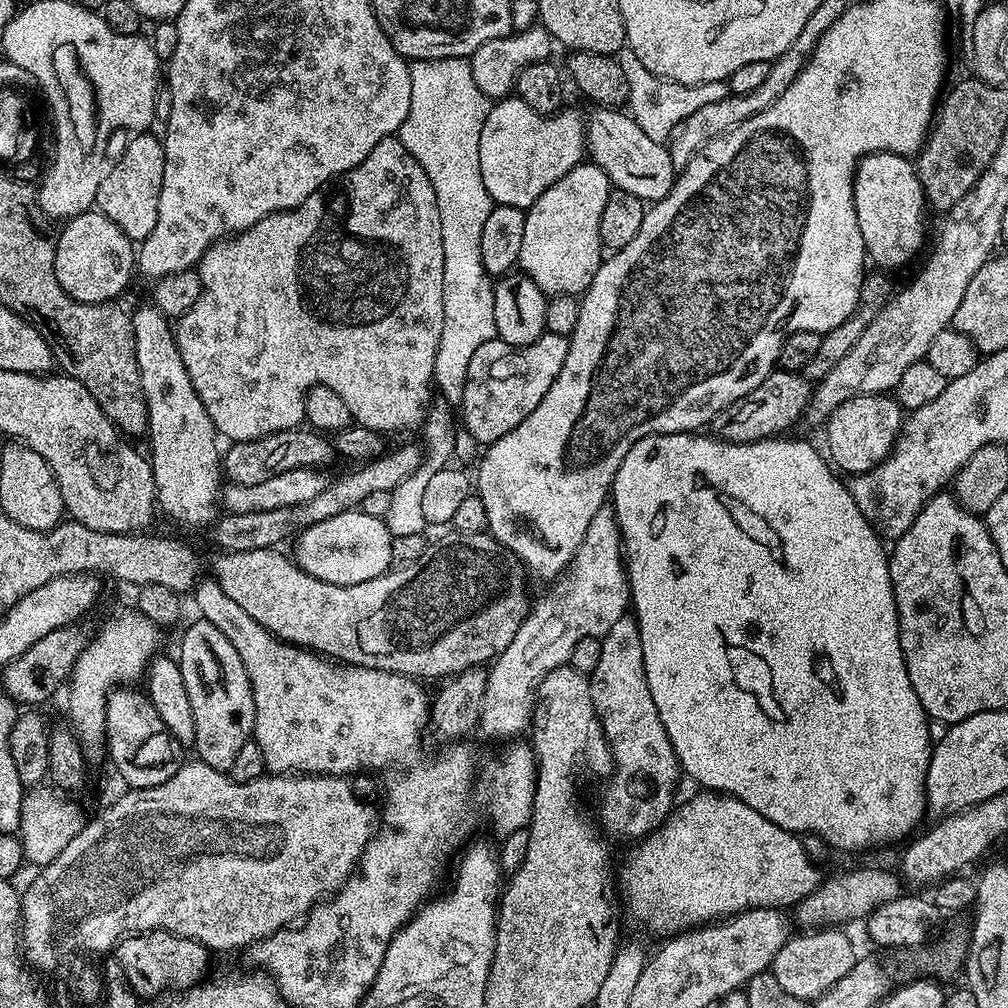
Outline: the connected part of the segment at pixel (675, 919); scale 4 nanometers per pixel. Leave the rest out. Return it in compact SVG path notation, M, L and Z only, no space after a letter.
M700 790L697 793L697 796L690 797L681 808L679 805L659 828L649 831L647 833L649 836L633 850L632 857L625 862L624 884L628 887L628 912L634 919L649 924L660 935L660 938L671 938L677 932L696 930L701 926L723 921L725 917L738 915L739 912L750 911L752 908L788 910L791 904L792 907L799 905L801 900L806 899L820 885L822 882L821 869L803 850L803 842L797 833L782 830L782 826L774 826L774 822L770 822L770 818L762 818L762 814L758 814L758 810L750 810L750 806L746 806L746 802L728 796L724 792Z

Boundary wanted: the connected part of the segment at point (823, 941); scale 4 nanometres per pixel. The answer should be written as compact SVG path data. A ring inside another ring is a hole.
M824 926L819 930L808 930L805 936L792 934L781 946L778 954L774 954L770 971L778 978L778 986L786 990L786 994L794 994L799 1000L815 1002L820 995L838 978L846 978L858 959L856 948L850 937L836 926Z

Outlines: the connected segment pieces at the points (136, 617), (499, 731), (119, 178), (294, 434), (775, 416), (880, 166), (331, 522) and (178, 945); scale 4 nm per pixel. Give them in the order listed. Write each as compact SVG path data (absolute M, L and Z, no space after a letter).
M129 610L129 612L120 612L117 616L112 616L100 629L89 639L88 644L82 650L78 662L72 668L72 674L66 684L66 693L68 692L68 716L72 719L71 729L77 740L85 749L91 748L103 749L106 744L108 731L106 730L106 702L108 695L112 693L113 688L117 686L132 686L137 682L136 679L143 677L148 671L149 664L152 663L153 656L157 655L160 644L161 629L156 627L150 618L146 618L140 612Z
M605 506L598 510L598 514L594 514L594 519L590 522L590 527L585 530L582 538L582 546L578 546L578 550L574 554L570 565L570 573L559 577L551 585L552 592L548 592L540 601L533 603L528 610L528 616L522 622L522 626L518 626L518 634L514 634L514 642L510 642L510 646L506 646L506 650L502 650L502 654L497 656L495 660L491 661L488 668L488 681L486 682L486 698L482 698L482 710L480 711L480 720L478 723L479 731L484 731L488 736L512 736L508 738L516 738L519 732L527 733L530 728L530 721L532 718L532 704L529 703L535 697L538 686L542 682L542 678L546 678L546 674L550 674L550 670L561 668L563 664L569 663L571 655L574 651L574 646L581 642L582 638L587 636L597 636L603 638L607 636L608 632L614 626L614 622L618 622L618 618L622 618L629 611L630 608L630 593L628 590L628 569L624 562L624 554L622 551L622 541L620 538L620 527L616 521L616 513L612 511L611 507Z
M145 130L129 139L125 152L105 171L94 203L98 211L106 214L106 218L110 218L110 222L114 222L114 226L118 226L118 230L122 230L122 234L129 236L133 242L145 240L150 230L154 230L154 222L158 222L158 198L162 194L164 173L164 146L161 137L151 136L152 134Z
M291 428L285 432L275 432L257 440L237 440L231 445L229 452L222 456L222 472L229 481L254 486L258 482L266 482L266 478L274 478L274 474L282 474L286 470L299 468L323 469L334 457L331 439L316 430L297 430Z
M773 370L750 389L745 396L733 399L730 406L710 421L711 435L728 440L732 444L745 444L755 440L767 440L784 434L788 427L803 417L812 397L813 385L798 372Z
M871 152L869 156L861 156L856 166L856 174L852 178L854 194L854 210L858 214L858 230L862 230L862 242L867 259L877 264L880 270L900 268L908 264L920 252L924 244L924 212L926 201L920 179L916 173L915 163L908 156L899 156L893 152Z
M363 510L334 514L334 518L314 522L295 537L294 563L306 574L322 582L338 586L370 582L370 578L383 576L393 567L393 539L392 531L381 517Z
M159 930L125 936L114 949L114 959L122 966L128 987L140 998L156 998L169 990L183 990L201 983L209 975L208 956L209 949L197 940Z

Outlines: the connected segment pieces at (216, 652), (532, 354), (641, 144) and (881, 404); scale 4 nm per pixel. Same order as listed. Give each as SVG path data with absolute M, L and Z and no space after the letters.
M196 618L180 640L178 663L186 694L190 694L190 710L194 710L194 751L206 766L225 774L231 773L234 758L256 731L254 694L246 666L230 646L230 638L210 622Z
M545 331L525 348L515 348L497 338L474 350L458 412L464 415L462 427L474 436L480 446L493 444L498 438L510 434L510 430L521 424L534 406L546 398L554 378L558 378L558 370L562 370L562 362L566 362L568 342L568 336Z
M595 107L585 123L585 147L589 159L607 174L609 183L617 190L634 194L645 202L665 197L673 188L676 169L667 145L647 137L645 127L618 108Z
M888 394L859 396L842 402L842 406L830 413L826 421L829 452L827 455L831 463L841 473L869 472L892 453L896 439L900 436L900 426L904 422L904 417L905 413L900 407L899 400Z

